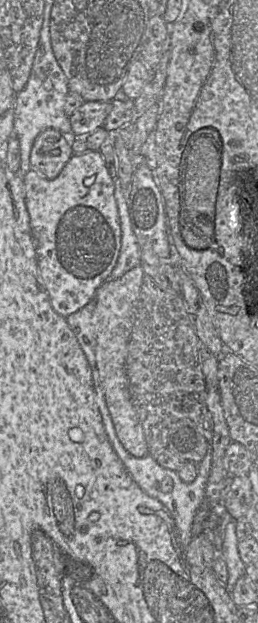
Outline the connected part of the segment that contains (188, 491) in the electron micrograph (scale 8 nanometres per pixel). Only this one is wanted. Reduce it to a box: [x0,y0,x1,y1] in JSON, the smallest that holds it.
[96,382,212,548]

